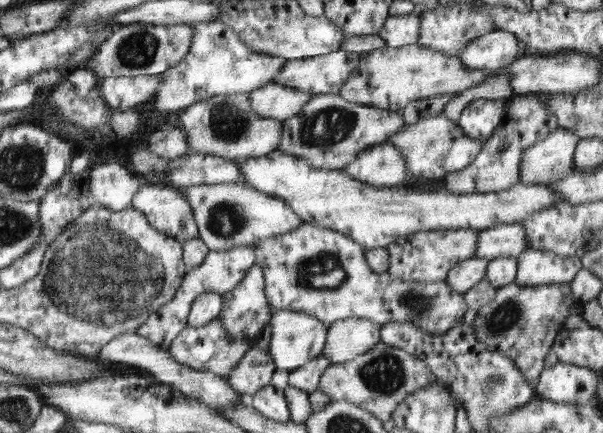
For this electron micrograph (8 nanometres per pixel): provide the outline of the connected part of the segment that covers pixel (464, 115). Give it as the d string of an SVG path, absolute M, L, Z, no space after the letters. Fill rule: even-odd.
M477 99L467 103L458 119L463 133L482 143L491 137L505 116L506 99Z

